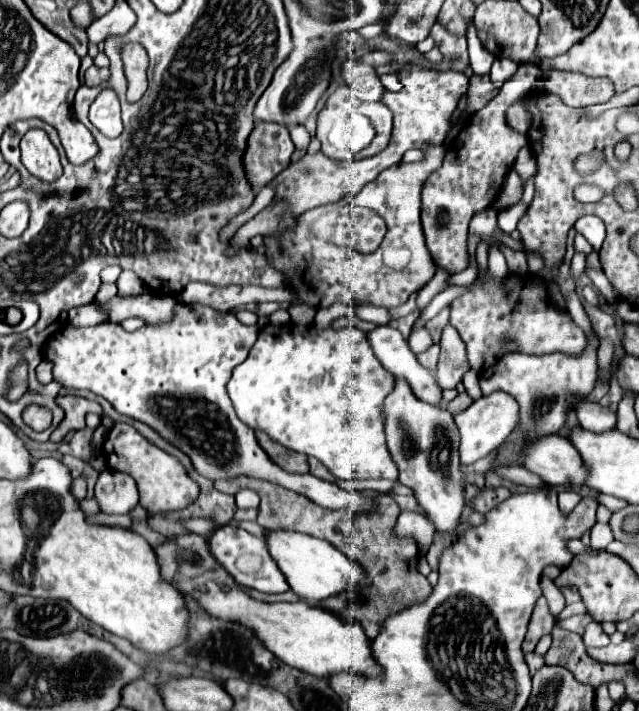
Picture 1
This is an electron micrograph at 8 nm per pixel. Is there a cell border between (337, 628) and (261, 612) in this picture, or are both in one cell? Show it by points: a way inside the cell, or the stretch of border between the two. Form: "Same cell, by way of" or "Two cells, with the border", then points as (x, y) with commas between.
Same cell, by way of (299, 625)

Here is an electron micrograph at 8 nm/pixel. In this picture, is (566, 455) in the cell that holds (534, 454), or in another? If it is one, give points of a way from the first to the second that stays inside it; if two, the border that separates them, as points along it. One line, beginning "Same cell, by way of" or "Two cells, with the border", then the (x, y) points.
Same cell, by way of (542, 453)

